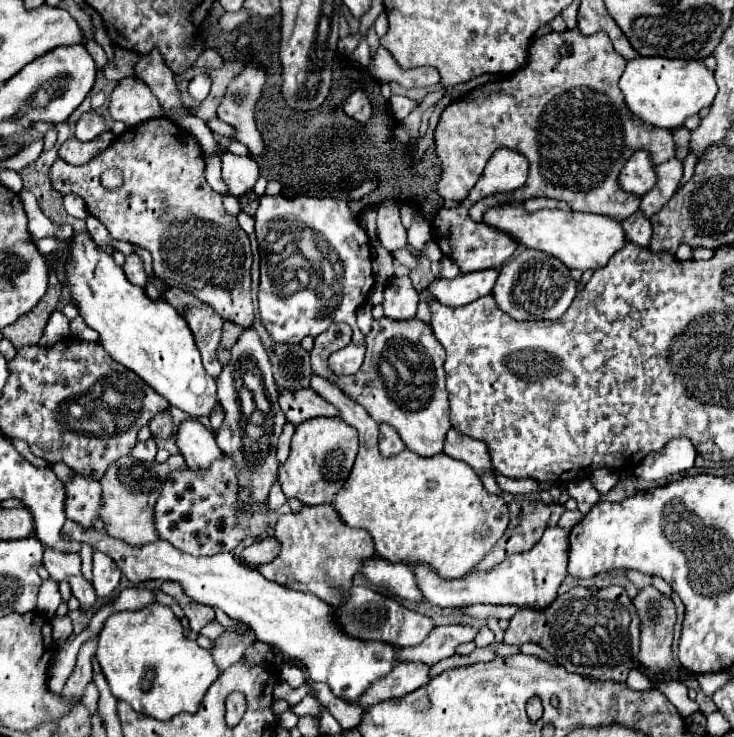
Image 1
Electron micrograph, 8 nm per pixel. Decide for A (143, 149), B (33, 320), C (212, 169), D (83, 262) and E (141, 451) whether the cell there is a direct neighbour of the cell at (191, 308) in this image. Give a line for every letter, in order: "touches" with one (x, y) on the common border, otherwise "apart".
A: touches (198, 299)
B: apart
C: apart
D: touches (192, 336)
E: apart

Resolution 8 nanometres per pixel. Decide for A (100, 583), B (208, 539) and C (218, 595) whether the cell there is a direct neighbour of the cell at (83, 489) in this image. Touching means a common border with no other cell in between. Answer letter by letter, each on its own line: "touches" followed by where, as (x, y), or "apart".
A: apart
B: apart
C: touches (79, 523)

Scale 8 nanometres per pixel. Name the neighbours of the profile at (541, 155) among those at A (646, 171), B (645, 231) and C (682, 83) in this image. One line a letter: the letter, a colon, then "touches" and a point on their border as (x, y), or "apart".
A: touches (623, 166)
B: touches (631, 215)
C: touches (631, 110)

